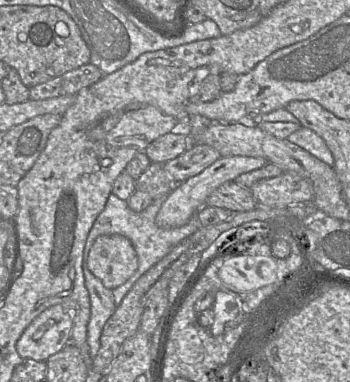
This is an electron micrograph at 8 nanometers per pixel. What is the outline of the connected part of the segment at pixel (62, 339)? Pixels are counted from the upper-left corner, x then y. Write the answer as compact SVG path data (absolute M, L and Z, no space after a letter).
M61 304L40 313L24 330L16 343L23 359L45 361L71 341L72 311Z

